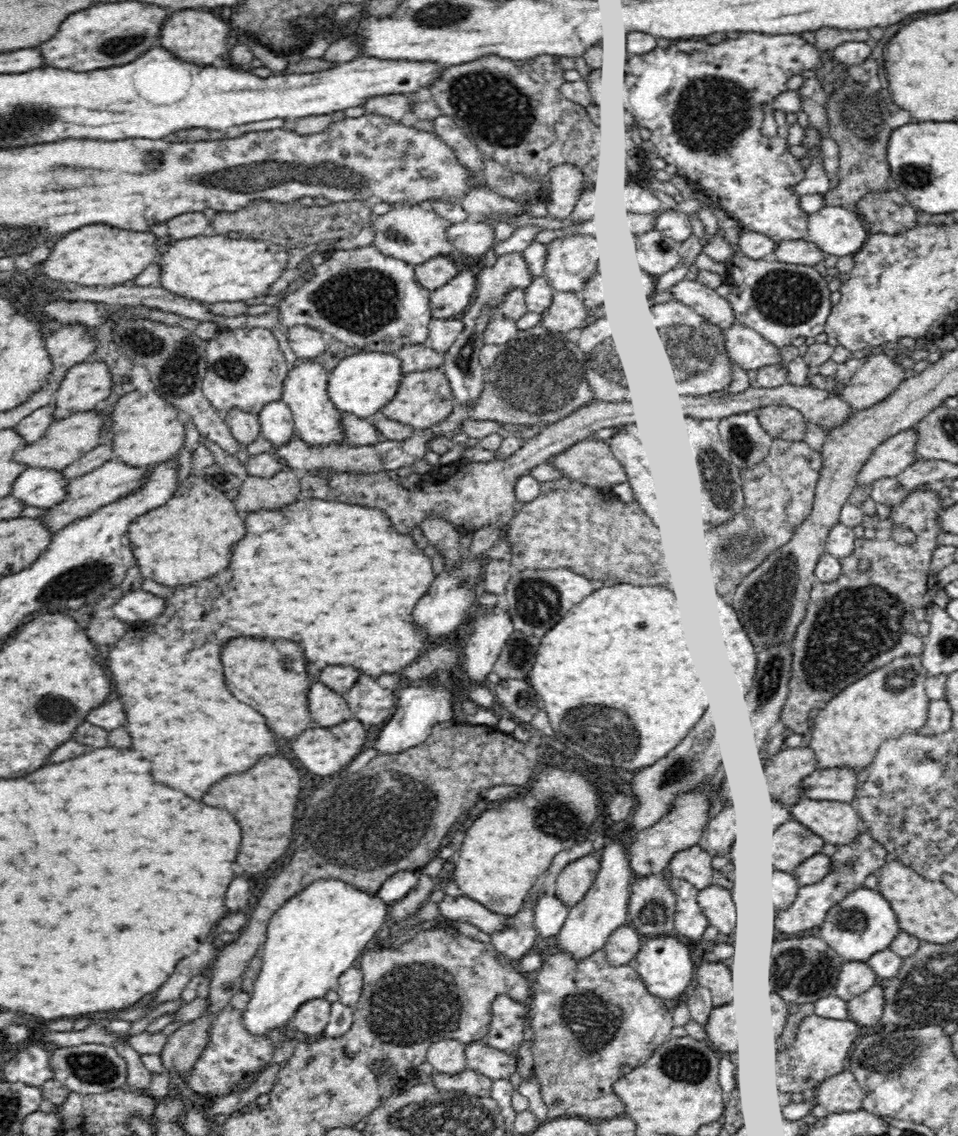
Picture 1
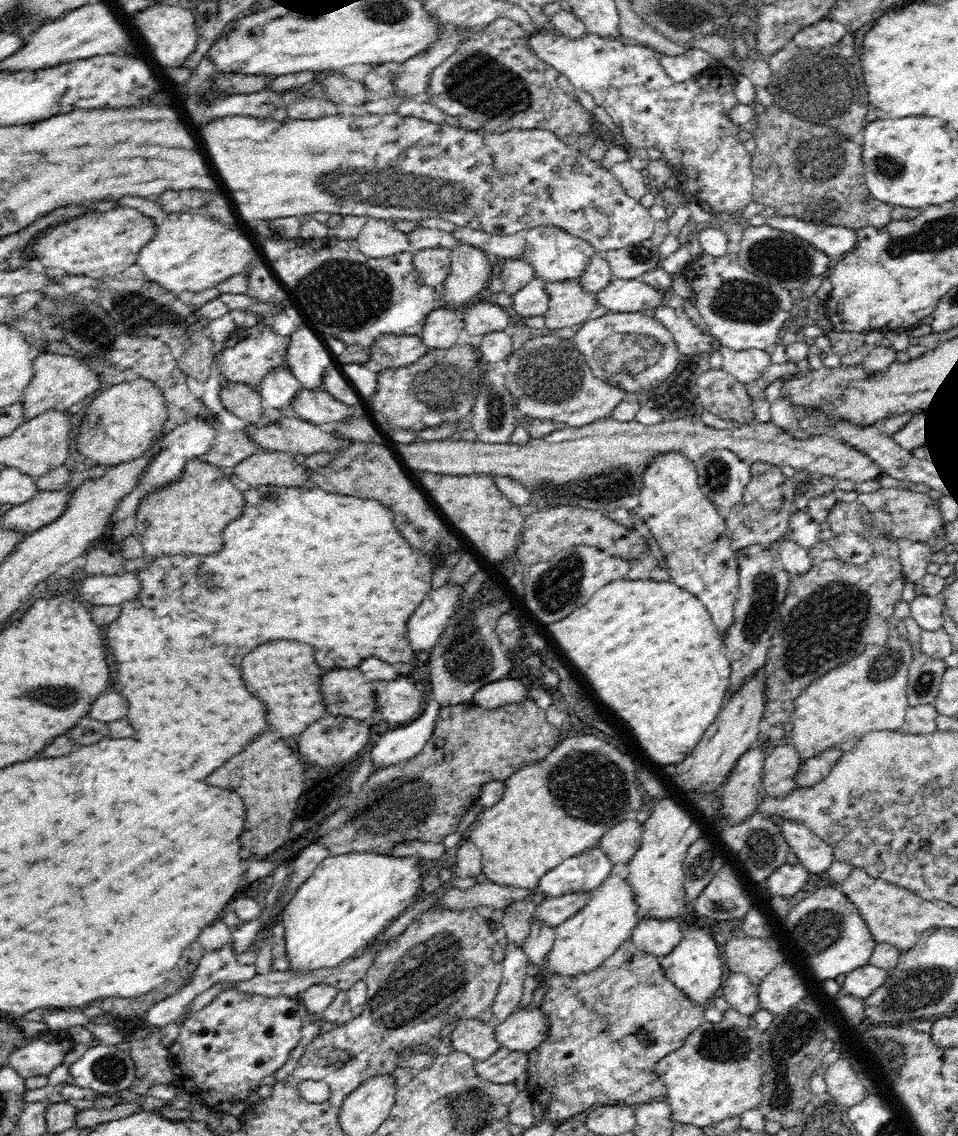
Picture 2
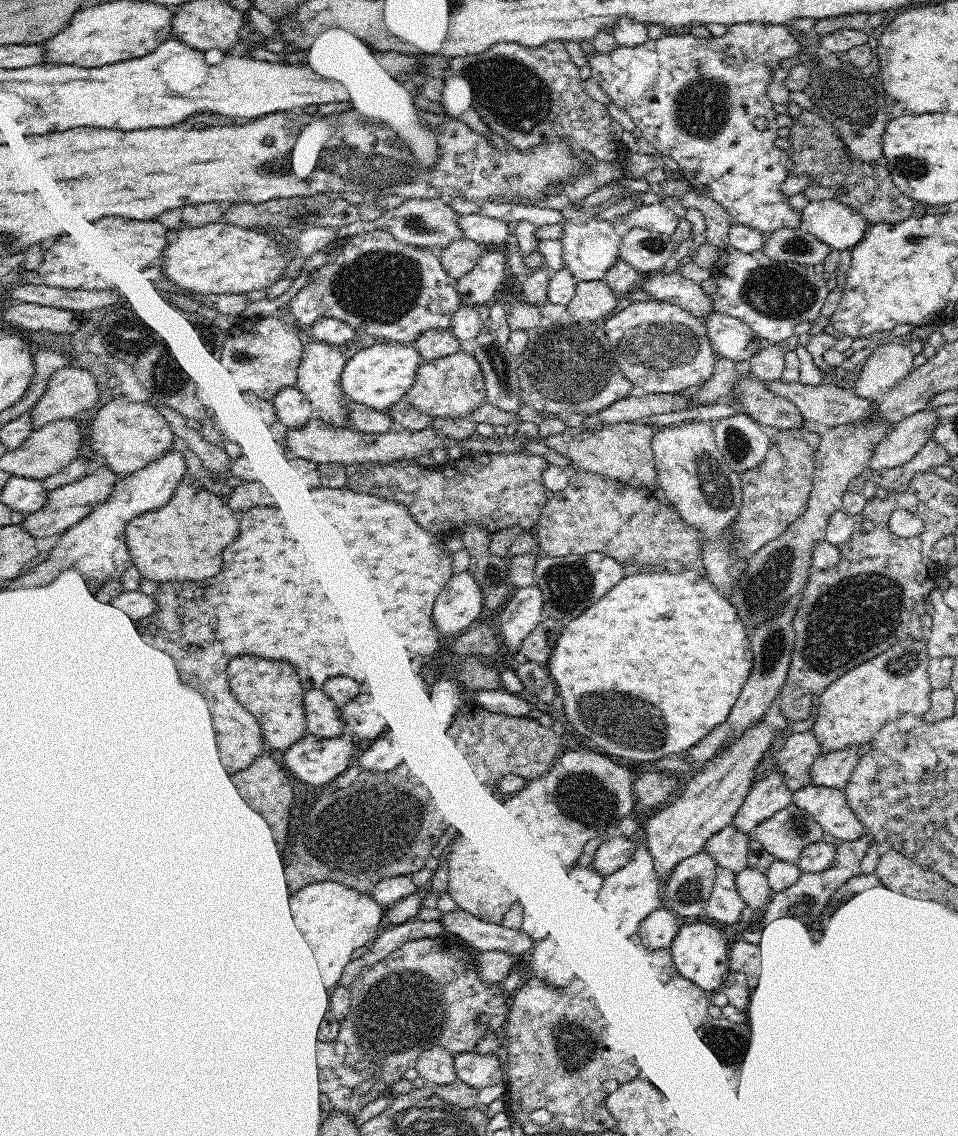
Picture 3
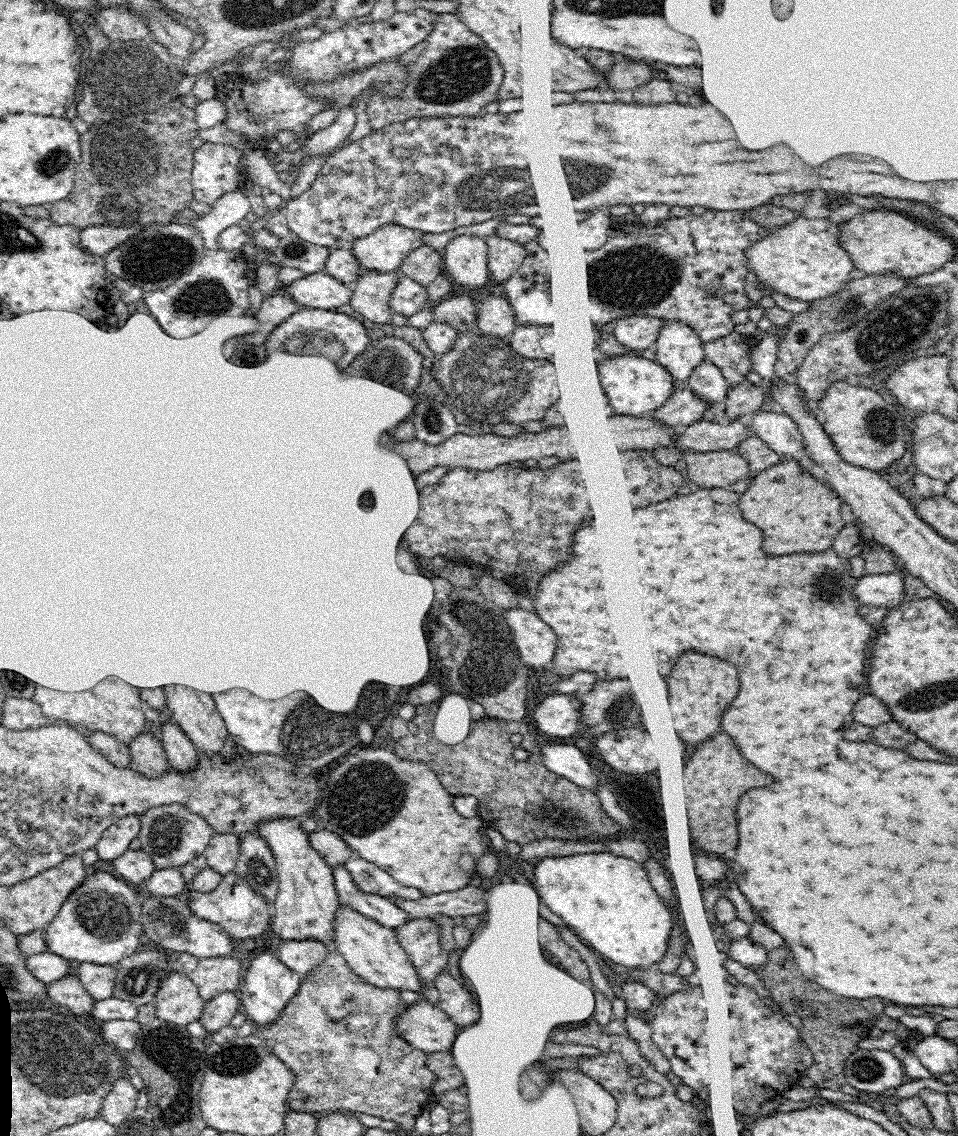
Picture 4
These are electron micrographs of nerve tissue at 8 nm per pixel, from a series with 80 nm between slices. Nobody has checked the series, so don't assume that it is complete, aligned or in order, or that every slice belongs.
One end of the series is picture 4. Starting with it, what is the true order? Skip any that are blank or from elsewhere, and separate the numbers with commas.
4, 2, 3, 1

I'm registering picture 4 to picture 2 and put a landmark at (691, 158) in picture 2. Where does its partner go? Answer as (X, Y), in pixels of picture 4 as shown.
(247, 155)

